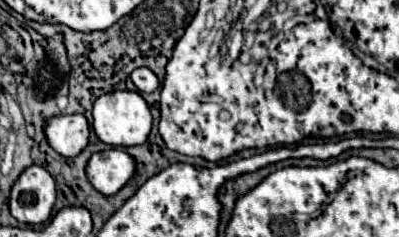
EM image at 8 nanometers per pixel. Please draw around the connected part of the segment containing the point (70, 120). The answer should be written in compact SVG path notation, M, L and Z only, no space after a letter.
M57 115L47 121L49 145L63 157L79 155L89 143L89 123L85 115Z

